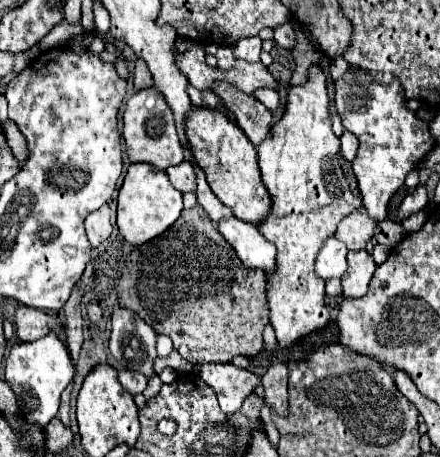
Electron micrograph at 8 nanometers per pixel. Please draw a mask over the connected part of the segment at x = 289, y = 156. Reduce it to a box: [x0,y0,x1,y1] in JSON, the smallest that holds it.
[258,65,362,347]

